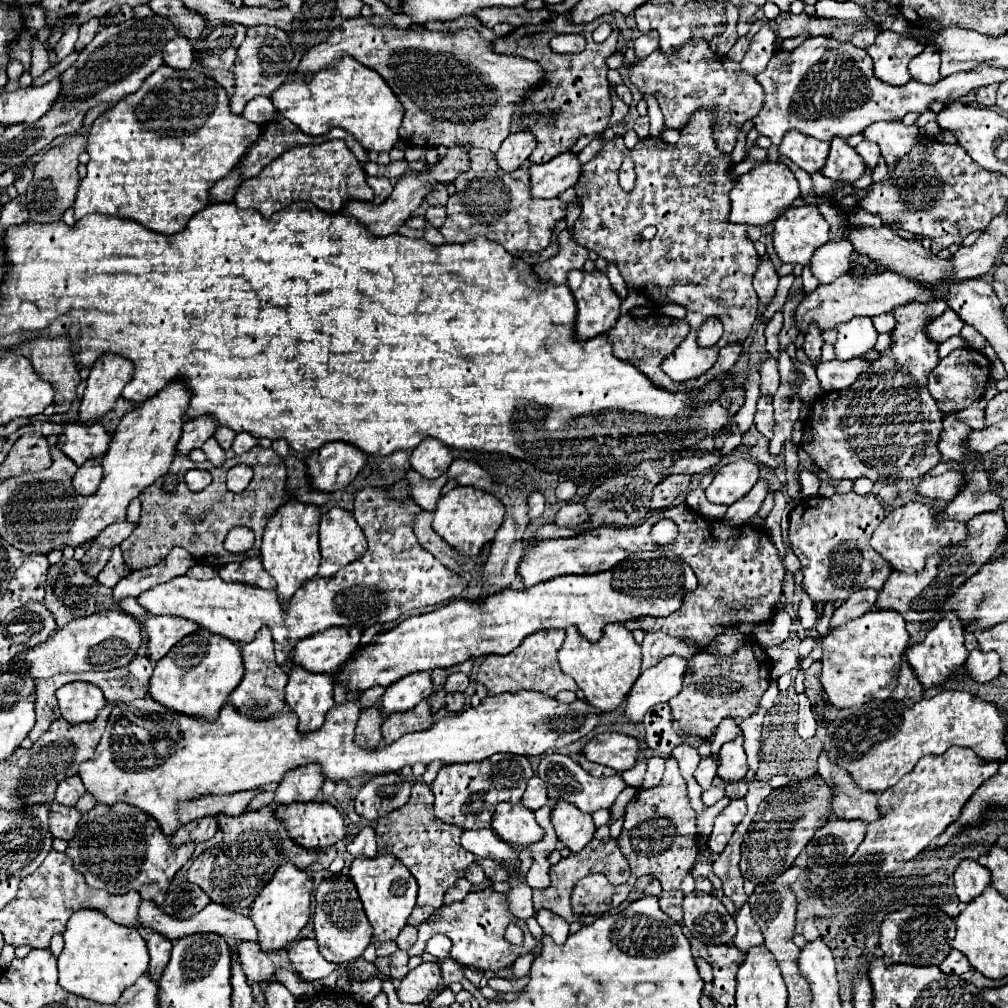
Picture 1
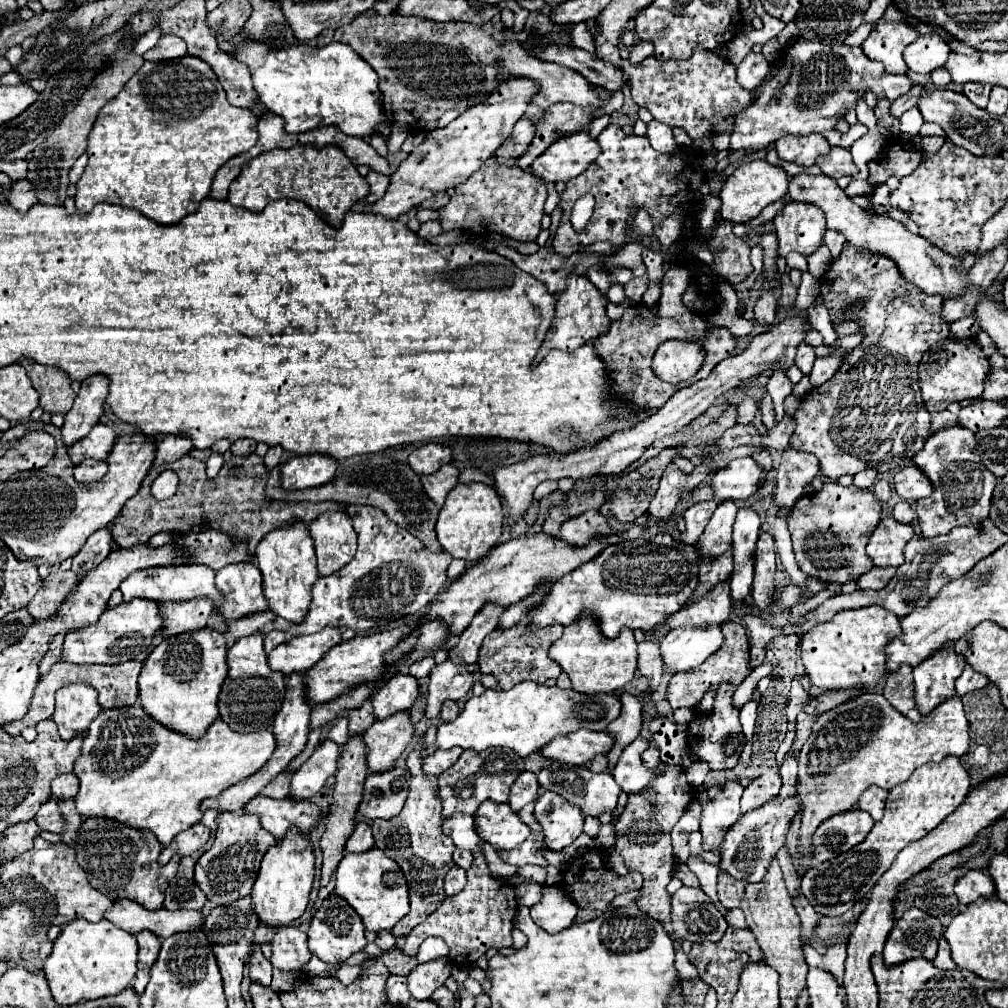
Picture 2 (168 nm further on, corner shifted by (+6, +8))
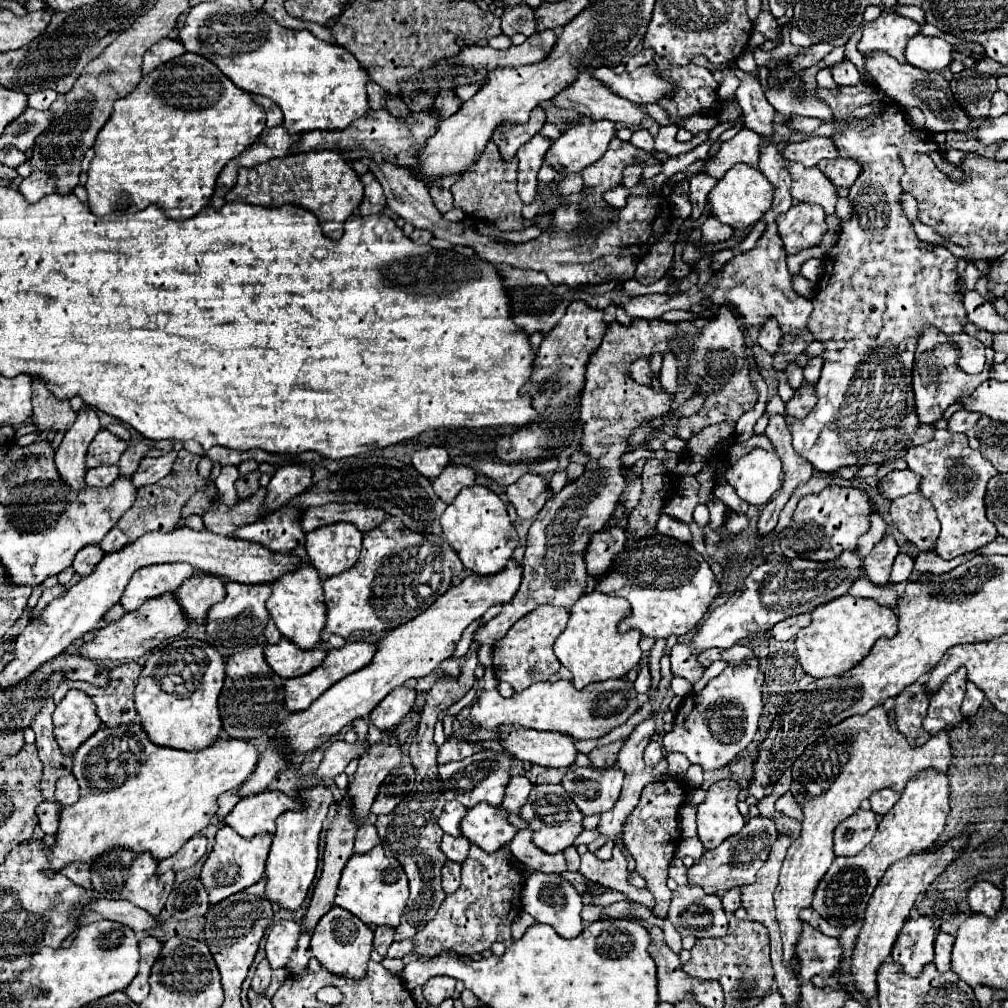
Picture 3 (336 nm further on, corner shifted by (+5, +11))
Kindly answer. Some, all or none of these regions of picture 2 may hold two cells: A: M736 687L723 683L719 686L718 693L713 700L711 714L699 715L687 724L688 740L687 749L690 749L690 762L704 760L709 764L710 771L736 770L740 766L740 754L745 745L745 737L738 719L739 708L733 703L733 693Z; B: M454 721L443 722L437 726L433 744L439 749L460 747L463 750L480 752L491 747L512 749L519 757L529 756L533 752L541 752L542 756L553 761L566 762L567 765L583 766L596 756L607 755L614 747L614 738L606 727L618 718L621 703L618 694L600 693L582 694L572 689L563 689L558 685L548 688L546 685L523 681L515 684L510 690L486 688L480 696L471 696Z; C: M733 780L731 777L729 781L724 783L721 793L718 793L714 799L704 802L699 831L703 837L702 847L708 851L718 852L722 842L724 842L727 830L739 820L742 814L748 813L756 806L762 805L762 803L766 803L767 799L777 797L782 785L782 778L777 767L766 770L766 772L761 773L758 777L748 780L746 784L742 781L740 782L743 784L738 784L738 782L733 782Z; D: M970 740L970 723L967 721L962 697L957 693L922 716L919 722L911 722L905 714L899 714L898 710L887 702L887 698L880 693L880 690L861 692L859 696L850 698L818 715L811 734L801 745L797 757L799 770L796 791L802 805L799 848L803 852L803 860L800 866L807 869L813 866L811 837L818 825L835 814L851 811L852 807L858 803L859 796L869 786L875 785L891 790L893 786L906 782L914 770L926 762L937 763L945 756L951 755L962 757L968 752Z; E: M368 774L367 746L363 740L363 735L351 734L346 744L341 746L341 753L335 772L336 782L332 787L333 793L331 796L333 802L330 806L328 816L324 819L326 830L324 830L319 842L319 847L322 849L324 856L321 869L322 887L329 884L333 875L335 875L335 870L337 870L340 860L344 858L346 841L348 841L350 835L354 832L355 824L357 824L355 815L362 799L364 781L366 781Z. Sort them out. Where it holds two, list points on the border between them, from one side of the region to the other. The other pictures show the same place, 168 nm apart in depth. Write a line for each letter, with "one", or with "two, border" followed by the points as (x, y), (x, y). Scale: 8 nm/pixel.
A: one
B: two, border (605, 731), (580, 727), (569, 733), (556, 735), (539, 751)
C: two, border (746, 784), (740, 799), (740, 809), (743, 812)
D: one
E: one

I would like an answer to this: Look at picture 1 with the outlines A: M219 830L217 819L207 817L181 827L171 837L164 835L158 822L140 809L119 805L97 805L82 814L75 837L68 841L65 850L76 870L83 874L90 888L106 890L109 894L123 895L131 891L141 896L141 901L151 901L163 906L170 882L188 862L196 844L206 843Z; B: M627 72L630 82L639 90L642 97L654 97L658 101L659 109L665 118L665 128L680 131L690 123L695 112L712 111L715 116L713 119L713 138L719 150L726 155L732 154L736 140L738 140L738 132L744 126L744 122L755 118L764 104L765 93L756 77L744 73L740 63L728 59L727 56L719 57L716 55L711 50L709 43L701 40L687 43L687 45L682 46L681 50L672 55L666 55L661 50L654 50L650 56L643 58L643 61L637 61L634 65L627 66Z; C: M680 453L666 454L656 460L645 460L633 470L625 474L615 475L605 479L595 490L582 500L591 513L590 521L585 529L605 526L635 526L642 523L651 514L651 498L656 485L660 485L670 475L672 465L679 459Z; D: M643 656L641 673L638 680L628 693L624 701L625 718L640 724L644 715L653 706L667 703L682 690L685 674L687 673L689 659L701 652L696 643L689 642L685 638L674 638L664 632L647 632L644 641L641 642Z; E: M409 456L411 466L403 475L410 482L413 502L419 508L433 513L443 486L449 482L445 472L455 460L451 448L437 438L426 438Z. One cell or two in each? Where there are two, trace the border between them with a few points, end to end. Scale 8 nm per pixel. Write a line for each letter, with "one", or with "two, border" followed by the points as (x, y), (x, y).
A: two, border (170, 837), (169, 841), (174, 848), (187, 842), (195, 844)
B: one
C: one
D: two, border (688, 659), (679, 654), (669, 653), (655, 665), (641, 671)
E: two, border (410, 468), (428, 478), (435, 478), (444, 473)

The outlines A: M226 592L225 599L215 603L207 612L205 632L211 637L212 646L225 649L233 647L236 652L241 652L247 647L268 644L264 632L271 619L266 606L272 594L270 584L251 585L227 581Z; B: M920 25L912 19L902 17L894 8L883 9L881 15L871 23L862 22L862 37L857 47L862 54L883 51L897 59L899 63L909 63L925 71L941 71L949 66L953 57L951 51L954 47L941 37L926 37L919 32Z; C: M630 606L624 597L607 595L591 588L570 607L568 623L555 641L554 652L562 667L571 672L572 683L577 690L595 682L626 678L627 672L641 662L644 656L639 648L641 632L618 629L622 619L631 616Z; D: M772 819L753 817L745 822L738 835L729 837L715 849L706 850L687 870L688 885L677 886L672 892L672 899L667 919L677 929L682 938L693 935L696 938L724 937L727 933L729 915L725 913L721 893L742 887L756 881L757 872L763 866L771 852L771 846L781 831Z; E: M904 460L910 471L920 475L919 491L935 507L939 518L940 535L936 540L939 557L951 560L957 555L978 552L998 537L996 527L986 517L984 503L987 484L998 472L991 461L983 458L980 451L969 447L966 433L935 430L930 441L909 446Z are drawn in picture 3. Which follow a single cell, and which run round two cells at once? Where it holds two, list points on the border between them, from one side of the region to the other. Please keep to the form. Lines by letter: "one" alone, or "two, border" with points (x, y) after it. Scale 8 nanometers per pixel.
A: one
B: two, border (919, 33), (915, 34), (905, 45), (904, 56), (906, 61)
C: one
D: two, border (688, 885), (698, 885), (708, 894), (719, 895)
E: one

